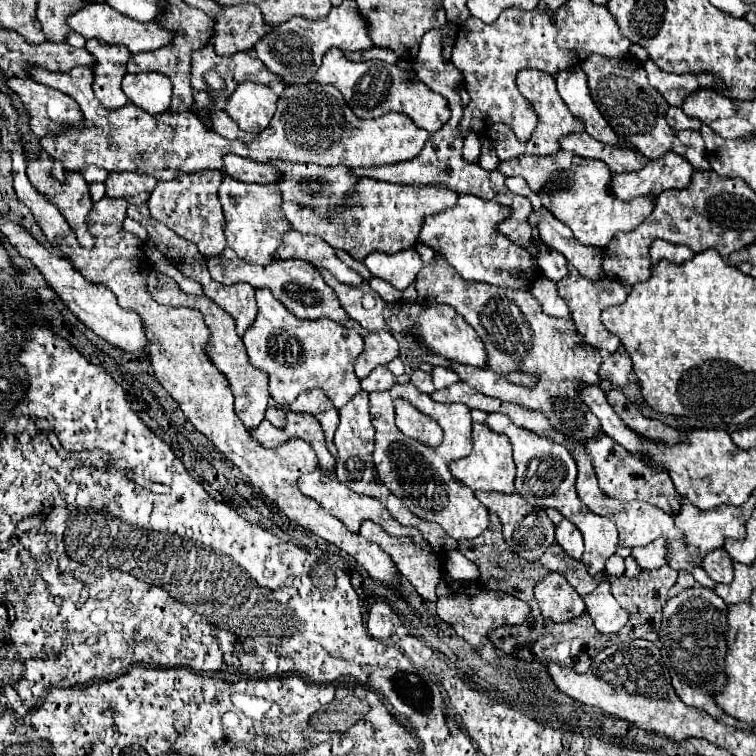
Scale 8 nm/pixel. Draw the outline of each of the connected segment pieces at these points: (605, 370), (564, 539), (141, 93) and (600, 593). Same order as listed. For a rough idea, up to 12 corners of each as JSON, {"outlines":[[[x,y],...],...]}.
{"outlines":[[[620,348],[604,358],[602,382],[626,386],[632,360]],[[566,518],[556,524],[556,542],[576,560],[582,558],[580,530]],[[126,74],[122,92],[148,114],[168,110],[166,76]],[[602,582],[584,604],[596,630],[616,634],[628,612]]]}

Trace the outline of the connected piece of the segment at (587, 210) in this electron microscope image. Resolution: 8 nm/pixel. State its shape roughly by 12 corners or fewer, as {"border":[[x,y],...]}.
{"border":[[564,150],[500,162],[584,246],[640,226],[650,198],[612,198],[604,162]]}

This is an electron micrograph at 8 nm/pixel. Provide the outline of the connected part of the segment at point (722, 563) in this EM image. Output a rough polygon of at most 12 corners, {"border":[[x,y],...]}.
{"border":[[722,548],[708,552],[702,568],[716,583],[734,576],[732,560]]}

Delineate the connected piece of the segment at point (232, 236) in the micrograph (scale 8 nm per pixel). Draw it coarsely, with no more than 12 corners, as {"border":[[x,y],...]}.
{"border":[[224,176],[228,246],[270,264],[290,230],[278,186]]}

